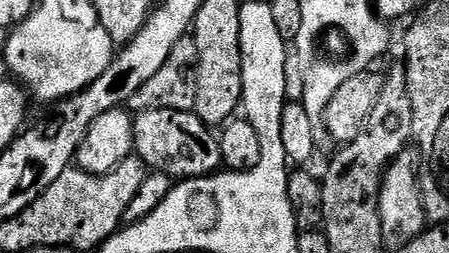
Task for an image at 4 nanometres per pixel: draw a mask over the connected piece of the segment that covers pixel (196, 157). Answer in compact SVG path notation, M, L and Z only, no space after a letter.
M157 108L134 116L134 152L138 159L146 163L147 169L179 181L212 176L219 171L223 162L218 142L219 137L194 112Z

